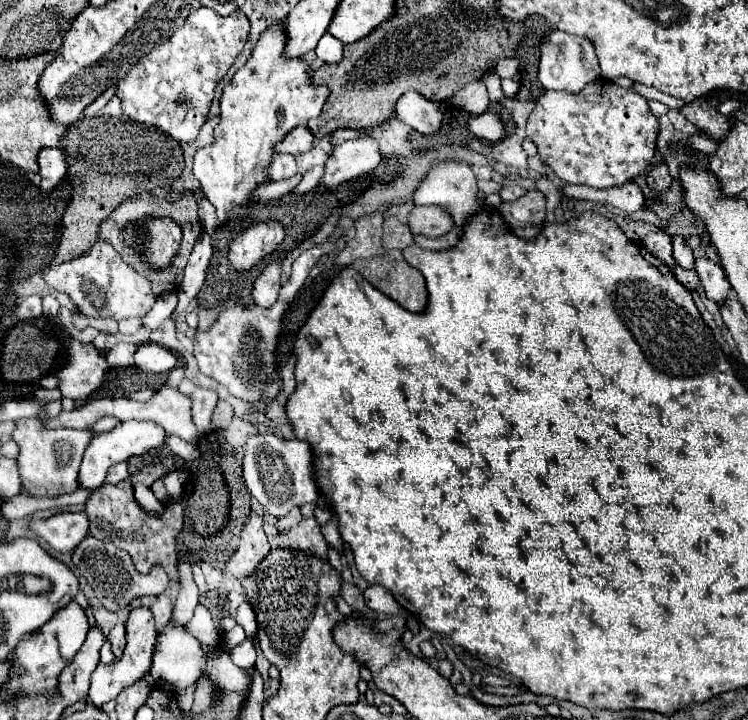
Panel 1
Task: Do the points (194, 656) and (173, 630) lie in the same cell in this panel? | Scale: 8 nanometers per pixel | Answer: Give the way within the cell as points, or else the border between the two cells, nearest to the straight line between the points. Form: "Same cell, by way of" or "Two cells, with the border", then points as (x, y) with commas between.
Same cell, by way of (179, 646)

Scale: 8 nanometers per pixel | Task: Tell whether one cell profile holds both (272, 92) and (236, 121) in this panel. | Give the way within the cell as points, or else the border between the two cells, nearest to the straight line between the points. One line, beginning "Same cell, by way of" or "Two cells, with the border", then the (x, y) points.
Same cell, by way of (241, 123)

